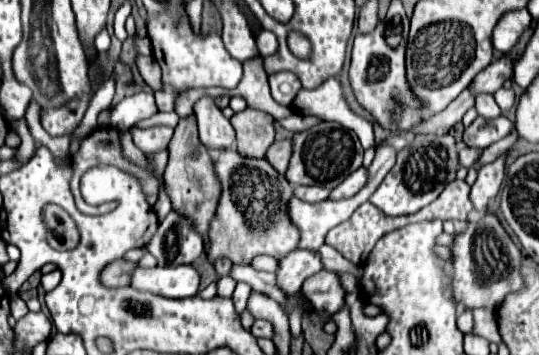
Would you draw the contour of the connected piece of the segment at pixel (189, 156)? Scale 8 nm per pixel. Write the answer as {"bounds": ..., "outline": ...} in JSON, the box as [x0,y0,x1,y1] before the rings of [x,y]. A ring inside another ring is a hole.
{"bounds":[164,115,222,251],"outline":[[[194,115],[180,119],[180,125],[178,125],[178,129],[174,129],[174,137],[172,137],[168,149],[170,149],[170,161],[168,161],[168,167],[164,173],[164,181],[166,181],[166,193],[172,201],[172,209],[178,211],[178,215],[186,215],[186,219],[194,221],[194,229],[202,235],[204,249],[208,251],[208,247],[210,247],[208,229],[210,229],[210,223],[216,215],[218,195],[222,193],[222,187],[218,183],[218,175],[214,175],[212,157],[198,141]]]}

